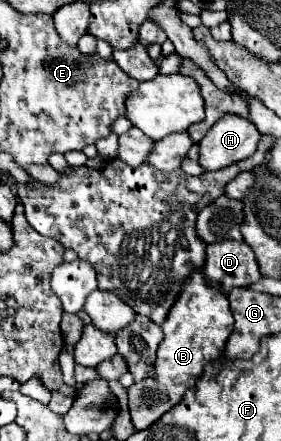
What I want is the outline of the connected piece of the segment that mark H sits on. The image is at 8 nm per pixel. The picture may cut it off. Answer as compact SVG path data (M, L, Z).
M234 113L218 119L216 125L204 135L200 145L200 163L206 171L222 169L252 157L258 149L260 131L256 125Z

